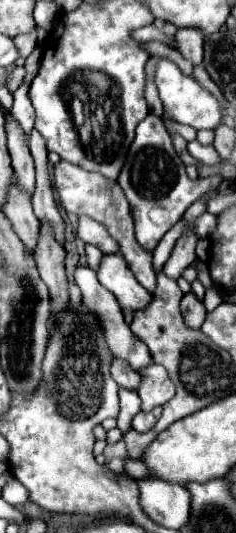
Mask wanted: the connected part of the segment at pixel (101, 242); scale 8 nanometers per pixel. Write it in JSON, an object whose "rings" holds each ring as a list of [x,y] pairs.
{"rings":[[[79,216],[79,226],[77,226],[77,236],[85,242],[85,244],[93,244],[97,248],[101,248],[105,254],[115,254],[117,252],[117,244],[115,240],[111,240],[111,236],[107,234],[107,230],[103,228],[103,224],[95,222],[89,216]]]}

